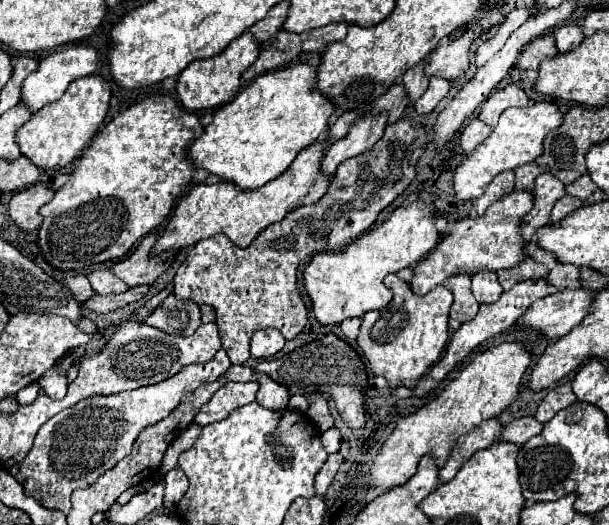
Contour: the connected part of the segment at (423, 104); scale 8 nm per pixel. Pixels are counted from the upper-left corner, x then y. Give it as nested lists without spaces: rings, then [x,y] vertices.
[[[432,77],[430,79],[430,87],[426,89],[426,93],[414,103],[414,109],[416,113],[430,113],[438,103],[440,99],[444,99],[450,91],[450,83],[446,79],[440,79],[440,77]]]

